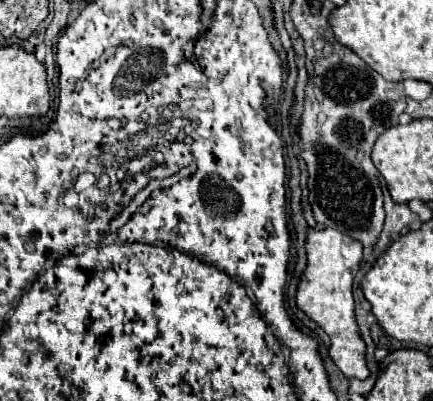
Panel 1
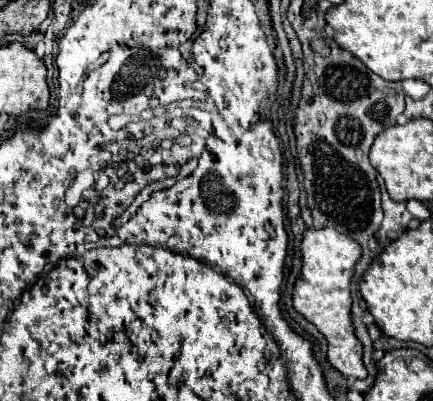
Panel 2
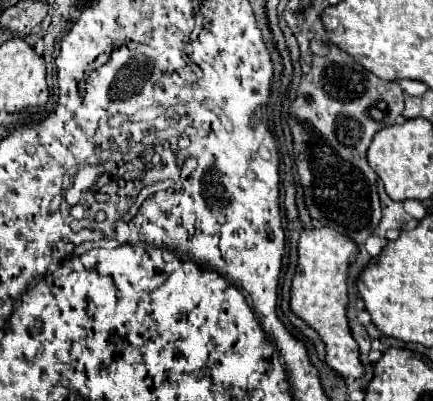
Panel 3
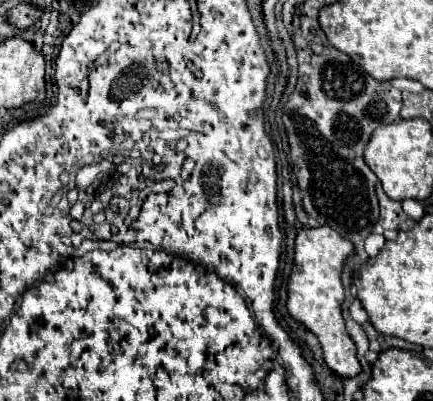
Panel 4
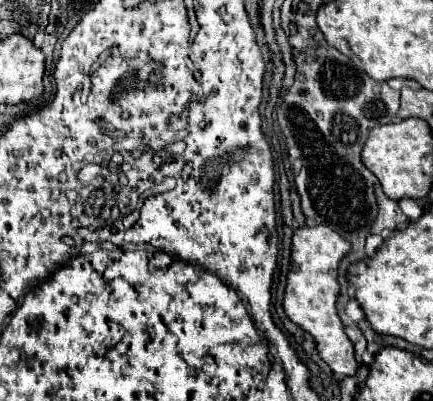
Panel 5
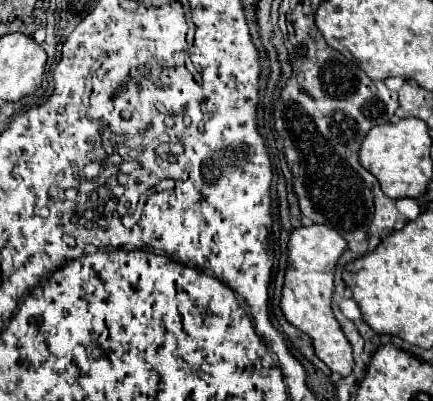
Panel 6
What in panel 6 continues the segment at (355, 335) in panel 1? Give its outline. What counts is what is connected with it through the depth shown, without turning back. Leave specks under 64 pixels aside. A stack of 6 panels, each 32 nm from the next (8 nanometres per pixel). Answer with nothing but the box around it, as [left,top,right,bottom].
[280,224,354,376]

